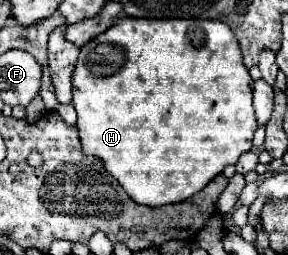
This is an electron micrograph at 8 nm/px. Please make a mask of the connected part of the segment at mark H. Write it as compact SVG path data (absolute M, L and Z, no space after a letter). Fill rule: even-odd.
M118 18L114 26L110 26L104 34L96 36L88 46L80 48L80 58L72 76L74 84L74 108L78 114L78 136L84 154L96 156L104 162L106 170L120 182L126 194L144 206L166 206L184 202L190 196L198 194L208 182L212 182L228 164L236 164L238 158L252 148L252 136L258 128L254 120L254 106L252 106L252 88L254 80L248 74L248 68L242 62L242 50L236 42L236 36L224 22L218 20L158 20L158 18Z

